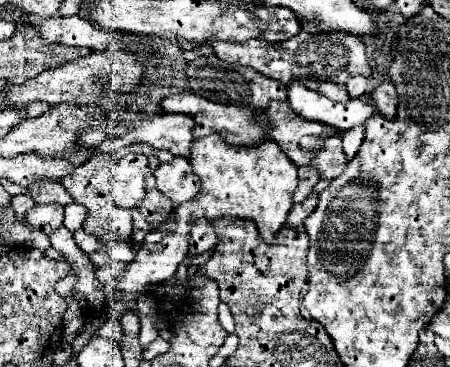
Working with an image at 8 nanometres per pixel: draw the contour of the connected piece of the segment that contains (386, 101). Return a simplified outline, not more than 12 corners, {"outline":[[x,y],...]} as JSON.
{"outline":[[391,81],[371,93],[377,109],[395,115],[397,93]]}

